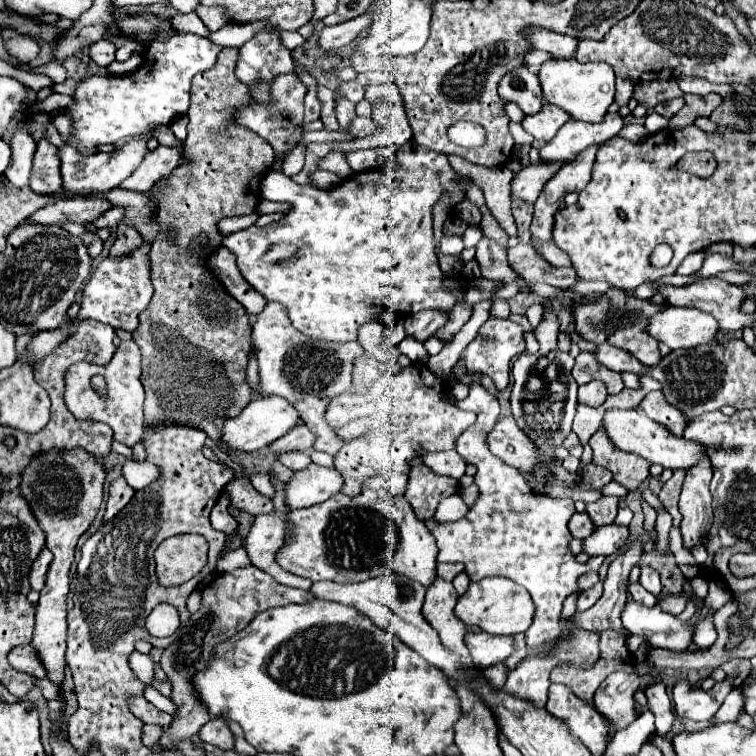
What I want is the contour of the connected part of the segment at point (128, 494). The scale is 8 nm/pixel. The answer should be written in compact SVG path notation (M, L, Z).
M118 477L116 481L112 481L110 483L110 497L108 497L108 509L106 509L106 513L104 513L104 523L108 523L108 519L112 519L112 517L116 517L128 503L130 503L130 499L134 497L134 489L128 485L128 483L124 483L126 479L122 479L122 477Z

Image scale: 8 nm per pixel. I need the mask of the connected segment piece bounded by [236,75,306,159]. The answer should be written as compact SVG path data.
M280 75L280 77L274 79L272 93L274 93L274 103L270 103L270 105L258 105L256 101L252 101L250 107L246 107L246 109L242 109L238 113L236 123L248 127L250 131L254 131L258 135L262 135L262 139L266 139L274 147L276 159L278 159L282 155L288 155L296 147L296 143L300 141L300 137L302 137L306 87L298 79L298 75Z

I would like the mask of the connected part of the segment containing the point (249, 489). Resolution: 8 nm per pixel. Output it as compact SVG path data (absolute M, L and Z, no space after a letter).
M242 473L242 477L234 479L230 485L224 487L226 489L226 495L228 495L228 501L232 507L240 509L240 511L246 511L246 513L270 513L274 511L274 505L272 505L272 499L264 497L262 493L256 491L256 487L252 485L248 473Z

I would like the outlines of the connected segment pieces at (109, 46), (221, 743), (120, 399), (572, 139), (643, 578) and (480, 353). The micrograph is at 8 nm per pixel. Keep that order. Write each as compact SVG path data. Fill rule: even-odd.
M102 39L90 47L90 59L102 67L108 67L116 59L114 51L116 51L114 43L108 43L108 39Z
M210 719L206 723L206 727L202 727L202 731L200 731L200 739L222 751L228 751L234 745L234 735L232 735L232 743L230 743L230 729L222 719Z
M122 341L112 357L112 361L106 367L98 367L94 363L74 363L70 371L66 371L66 405L68 411L82 421L100 421L112 427L114 439L120 443L126 443L128 447L136 445L144 435L144 415L142 415L142 403L144 403L144 389L140 383L140 351L134 341ZM94 375L104 375L106 383L110 387L110 393L106 399L102 399L92 387L90 379Z
M606 113L600 123L584 123L570 119L558 135L540 149L540 159L544 163L570 163L586 147L604 143L618 135L624 121L618 113Z
M642 567L642 575L640 575L640 585L644 589L648 589L652 595L658 595L662 585L660 585L660 573L652 567Z
M488 319L480 327L476 339L462 351L462 357L466 359L468 373L482 371L484 375L488 375L494 381L496 389L502 391L502 389L508 387L508 381L510 381L510 361L516 355L520 355L524 349L526 349L526 345L524 345L524 329L520 325L512 323L510 319Z

